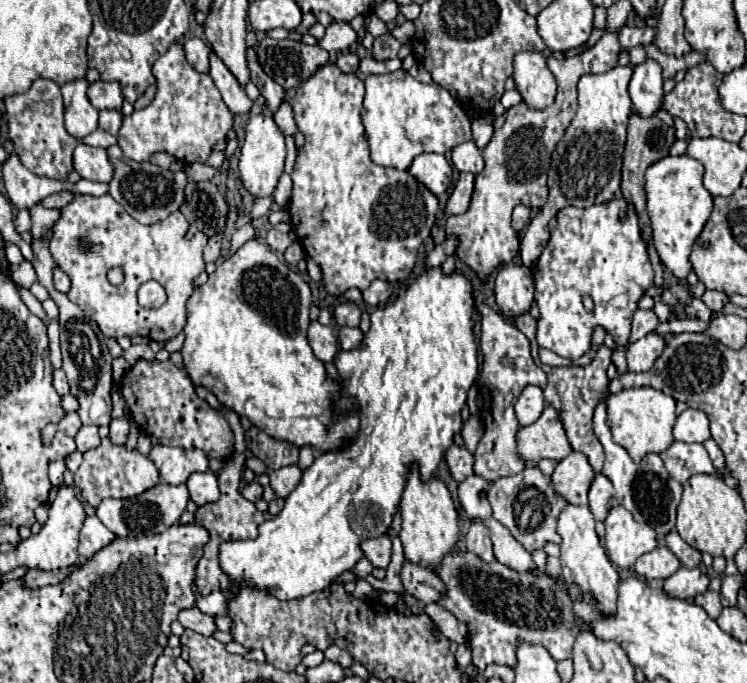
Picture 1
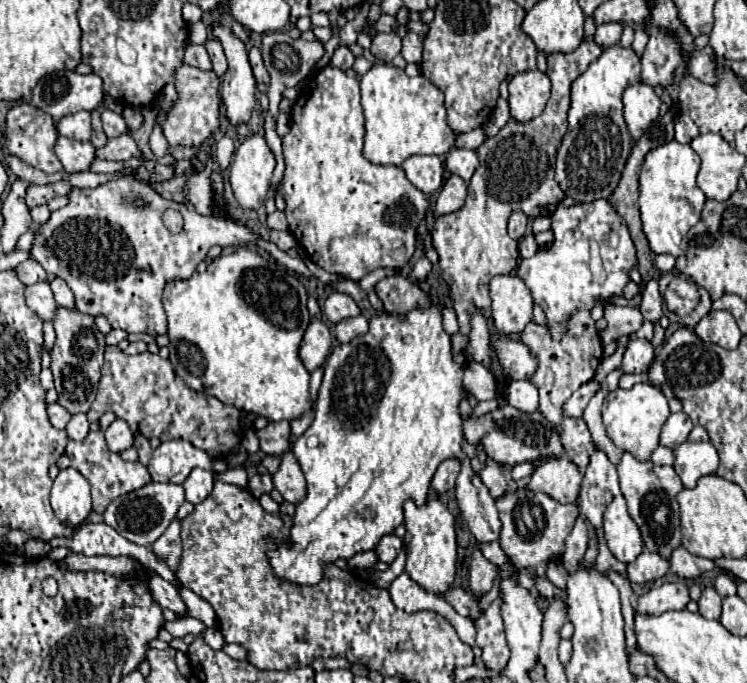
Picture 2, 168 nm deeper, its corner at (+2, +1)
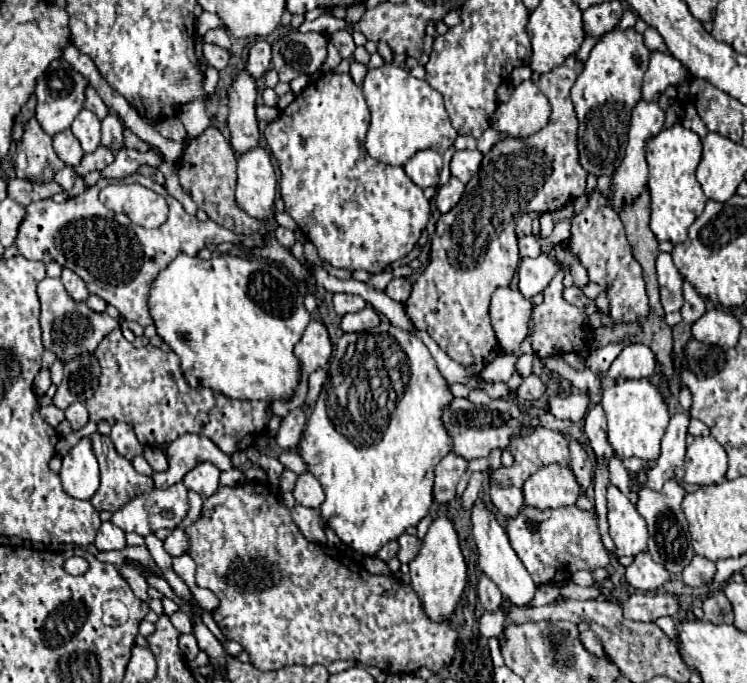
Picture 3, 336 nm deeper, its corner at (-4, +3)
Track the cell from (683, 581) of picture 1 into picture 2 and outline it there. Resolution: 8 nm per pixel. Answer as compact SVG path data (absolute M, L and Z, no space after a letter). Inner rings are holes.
M684 581L662 583L660 587L652 587L648 593L638 597L634 611L640 615L662 615L666 611L686 609L688 601L690 597Z

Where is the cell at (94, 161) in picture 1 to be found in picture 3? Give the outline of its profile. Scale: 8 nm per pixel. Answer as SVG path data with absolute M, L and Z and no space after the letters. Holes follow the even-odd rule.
M70 129L54 135L54 149L56 149L56 155L66 165L72 165L72 167L76 167L82 161L82 157L86 155L84 149L80 149L80 141L76 141L76 137L72 135Z

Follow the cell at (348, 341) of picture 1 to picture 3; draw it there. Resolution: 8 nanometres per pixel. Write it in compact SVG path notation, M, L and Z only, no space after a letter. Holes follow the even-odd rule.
M366 305L366 307L364 307L362 311L358 311L358 313L344 315L340 327L342 327L344 333L356 333L356 331L370 331L370 329L374 329L378 323L380 323L380 319L378 319L376 309L374 309L372 305Z

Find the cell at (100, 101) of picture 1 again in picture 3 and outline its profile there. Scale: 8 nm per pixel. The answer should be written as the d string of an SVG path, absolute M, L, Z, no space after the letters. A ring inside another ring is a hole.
M64 59L52 61L52 65L48 65L46 73L40 77L40 81L36 83L36 119L40 121L42 129L48 135L56 135L64 129L68 129L74 121L74 117L80 113L80 109L84 107L86 101L86 89L88 89L88 81L72 69L72 65Z

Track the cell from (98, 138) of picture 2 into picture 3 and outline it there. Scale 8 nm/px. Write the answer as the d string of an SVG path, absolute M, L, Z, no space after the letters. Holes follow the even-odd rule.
M92 87L86 89L86 103L84 103L84 107L90 109L90 111L100 119L100 121L110 113L110 109L102 103L102 99L98 97L98 93L96 93Z

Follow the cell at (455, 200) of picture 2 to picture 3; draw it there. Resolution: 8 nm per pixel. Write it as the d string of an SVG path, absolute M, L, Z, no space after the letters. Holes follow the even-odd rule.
M450 177L446 185L438 187L438 193L434 197L436 209L440 213L448 213L460 201L460 197L464 195L464 189L466 189L466 185L458 177Z

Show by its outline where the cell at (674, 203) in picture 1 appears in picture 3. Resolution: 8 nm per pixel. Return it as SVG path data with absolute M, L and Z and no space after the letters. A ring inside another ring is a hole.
M672 125L670 129L660 131L654 139L648 141L646 161L648 161L648 187L652 195L652 219L650 229L658 241L670 241L678 245L684 241L692 221L704 211L706 195L696 181L696 167L702 159L702 141L696 133L684 129L682 125Z

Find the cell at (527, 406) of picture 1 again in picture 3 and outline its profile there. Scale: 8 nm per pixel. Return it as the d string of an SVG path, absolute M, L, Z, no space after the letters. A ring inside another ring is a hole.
M530 375L530 377L526 377L526 379L522 381L522 385L518 387L516 395L518 395L518 399L522 399L522 401L536 401L536 399L542 397L542 391L544 391L542 381L540 381L536 375Z

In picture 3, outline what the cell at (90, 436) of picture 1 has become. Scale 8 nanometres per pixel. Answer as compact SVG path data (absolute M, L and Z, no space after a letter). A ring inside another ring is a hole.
M72 403L72 405L66 409L66 421L70 423L70 427L72 427L74 431L80 431L80 429L88 423L86 405L84 405L84 403Z

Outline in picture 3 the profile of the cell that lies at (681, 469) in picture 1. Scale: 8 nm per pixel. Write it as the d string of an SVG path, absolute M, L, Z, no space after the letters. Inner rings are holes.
M696 437L686 449L684 483L712 485L726 479L726 451L714 437Z

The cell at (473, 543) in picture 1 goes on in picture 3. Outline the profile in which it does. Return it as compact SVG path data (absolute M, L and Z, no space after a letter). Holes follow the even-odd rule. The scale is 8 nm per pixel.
M484 573L480 575L476 593L486 611L490 611L490 613L498 611L498 607L502 603L502 593L500 593L500 589L496 589L496 585L492 585L492 581L488 581L488 577L484 577Z

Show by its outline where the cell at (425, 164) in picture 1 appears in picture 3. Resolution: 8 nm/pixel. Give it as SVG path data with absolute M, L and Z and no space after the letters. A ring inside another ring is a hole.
M424 149L420 153L414 153L408 163L404 165L406 175L422 189L438 187L440 183L440 171L442 171L442 155L436 151Z

